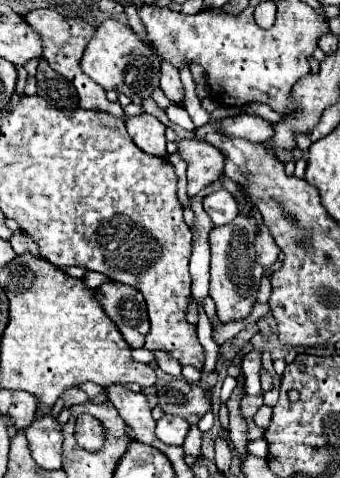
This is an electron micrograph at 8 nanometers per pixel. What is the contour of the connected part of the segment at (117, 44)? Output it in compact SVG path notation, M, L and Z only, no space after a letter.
M103 20L81 58L81 70L103 90L117 90L129 98L149 98L159 88L159 54L143 44L139 36L119 20Z

